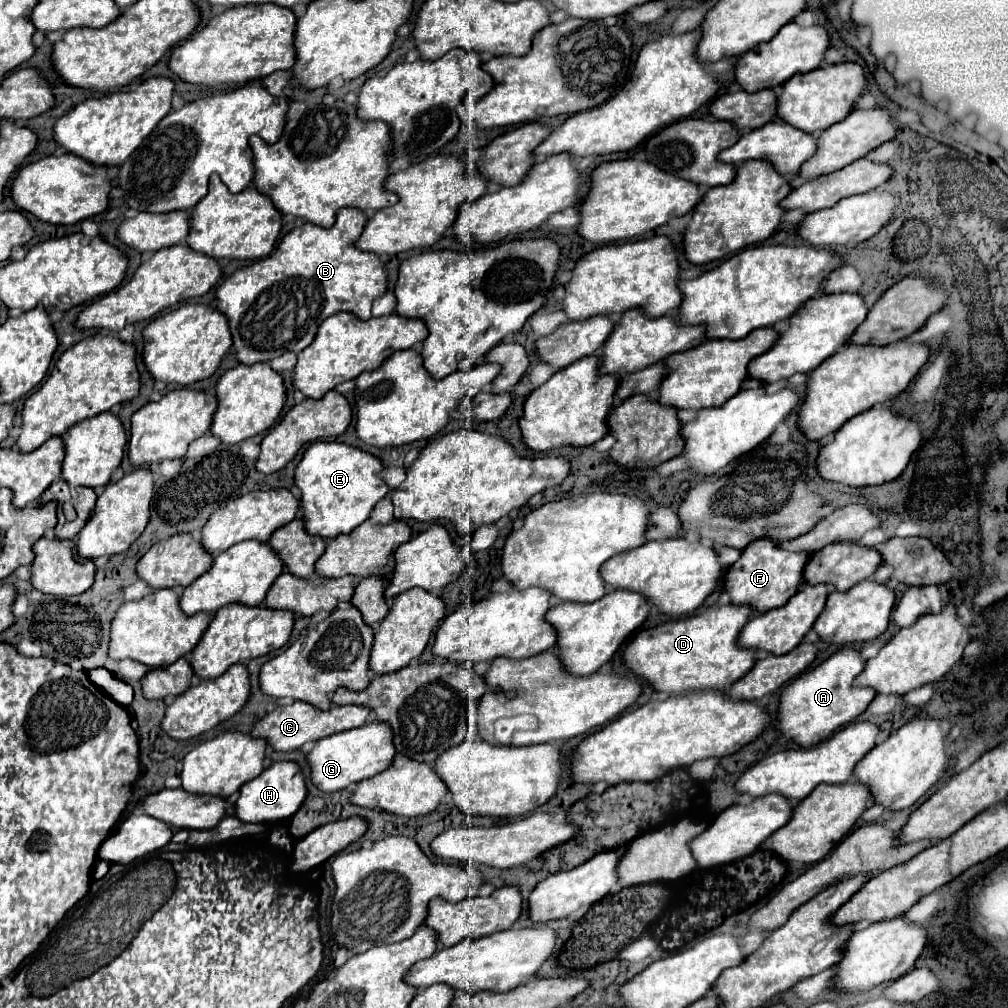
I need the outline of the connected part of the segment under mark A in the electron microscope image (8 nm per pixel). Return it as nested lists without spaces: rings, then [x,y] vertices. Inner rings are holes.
[[[845,648],[833,654],[829,660],[815,666],[813,670],[797,676],[781,692],[775,730],[783,738],[793,740],[799,746],[815,746],[827,740],[827,736],[831,736],[841,726],[853,722],[859,714],[867,710],[869,702],[875,698],[875,690],[853,686],[853,680],[863,670],[863,666],[865,662],[859,656],[859,652],[853,648]]]

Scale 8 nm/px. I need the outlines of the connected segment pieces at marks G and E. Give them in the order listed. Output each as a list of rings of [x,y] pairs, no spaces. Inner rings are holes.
[[[371,722],[363,724],[355,730],[345,730],[327,738],[321,738],[315,742],[315,746],[305,754],[309,770],[311,770],[311,782],[321,792],[337,792],[343,788],[349,788],[365,778],[371,778],[379,772],[383,772],[395,756],[393,746],[393,732],[383,722]]]
[[[313,442],[295,470],[295,486],[301,492],[299,506],[307,534],[331,540],[339,534],[349,534],[365,522],[373,506],[389,490],[381,478],[381,470],[383,462],[363,450],[341,442]]]

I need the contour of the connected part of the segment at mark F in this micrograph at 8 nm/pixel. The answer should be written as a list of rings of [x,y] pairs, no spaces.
[[[755,540],[743,552],[741,558],[729,566],[723,582],[723,592],[729,594],[731,604],[751,604],[755,612],[767,612],[771,608],[783,606],[803,582],[803,568],[809,554],[787,552],[779,548],[773,540]]]

